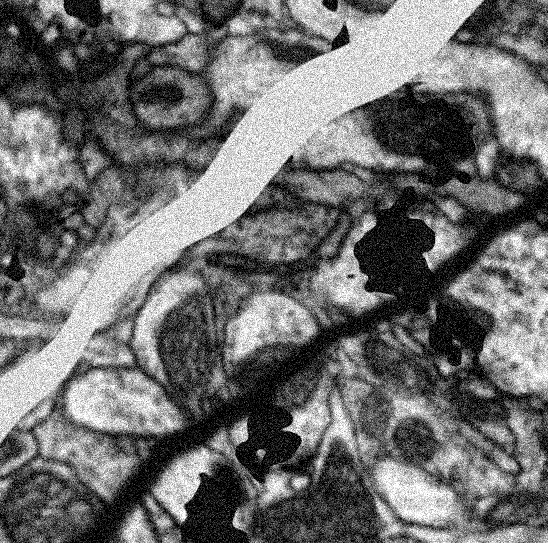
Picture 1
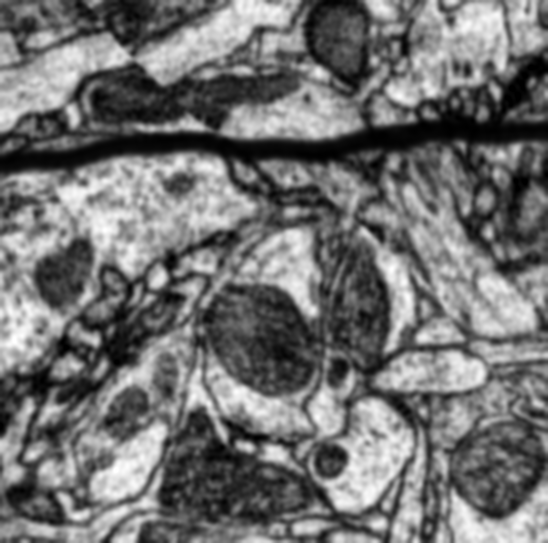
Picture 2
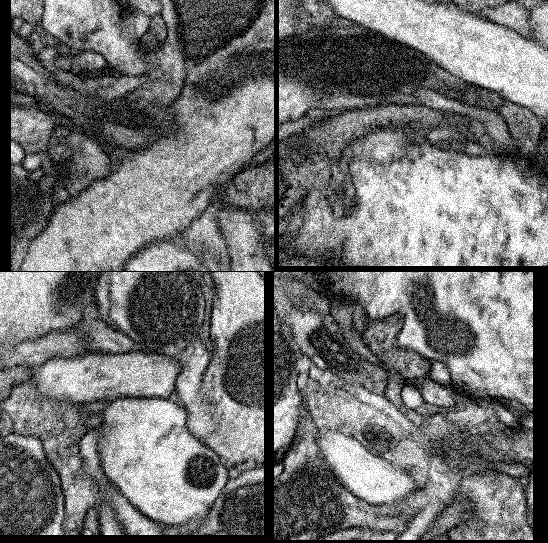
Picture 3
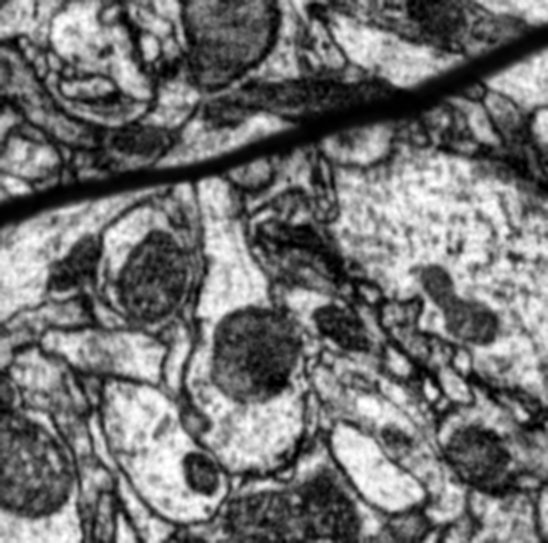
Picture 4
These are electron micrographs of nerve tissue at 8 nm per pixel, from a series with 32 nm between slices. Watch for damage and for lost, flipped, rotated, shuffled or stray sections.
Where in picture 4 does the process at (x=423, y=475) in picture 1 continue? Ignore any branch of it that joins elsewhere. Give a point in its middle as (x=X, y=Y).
(x=378, y=481)

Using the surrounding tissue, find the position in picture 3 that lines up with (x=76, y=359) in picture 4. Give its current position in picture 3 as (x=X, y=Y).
(x=76, y=388)

